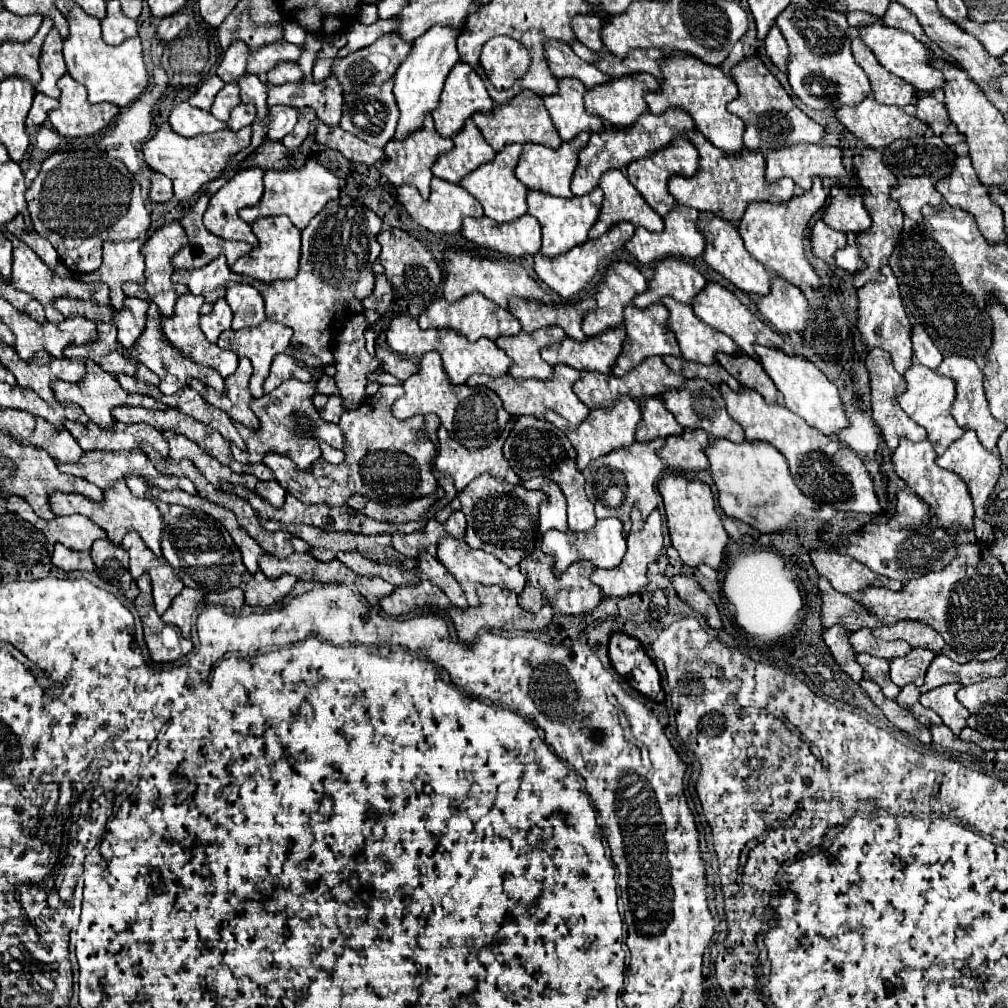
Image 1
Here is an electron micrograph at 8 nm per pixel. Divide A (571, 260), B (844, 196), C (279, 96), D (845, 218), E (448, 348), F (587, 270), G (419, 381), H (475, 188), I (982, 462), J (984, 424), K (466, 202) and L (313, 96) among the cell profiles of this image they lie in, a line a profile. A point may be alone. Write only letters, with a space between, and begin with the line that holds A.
A F
B D
C L
E
G
H
I
J
K

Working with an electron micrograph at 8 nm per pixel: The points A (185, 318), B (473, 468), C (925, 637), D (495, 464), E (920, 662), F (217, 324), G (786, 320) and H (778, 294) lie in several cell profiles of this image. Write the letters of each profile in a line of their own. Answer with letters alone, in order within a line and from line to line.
A
B D
C
E
F
G H

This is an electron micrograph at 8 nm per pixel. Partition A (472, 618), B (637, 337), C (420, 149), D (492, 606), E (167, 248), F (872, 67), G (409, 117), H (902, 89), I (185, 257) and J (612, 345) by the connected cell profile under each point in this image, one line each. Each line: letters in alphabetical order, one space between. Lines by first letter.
A D
B
C
E
F H
G
I
J

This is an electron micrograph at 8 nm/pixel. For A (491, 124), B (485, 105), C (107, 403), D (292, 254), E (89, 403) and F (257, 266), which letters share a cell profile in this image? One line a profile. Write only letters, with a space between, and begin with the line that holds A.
A
B
C E
D F

